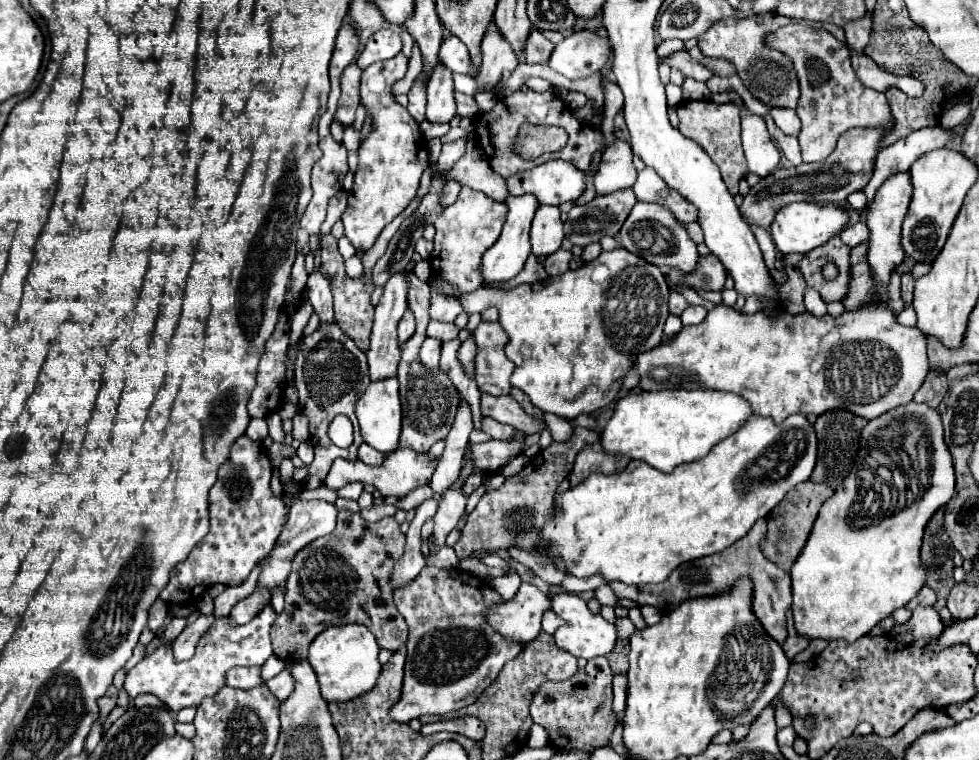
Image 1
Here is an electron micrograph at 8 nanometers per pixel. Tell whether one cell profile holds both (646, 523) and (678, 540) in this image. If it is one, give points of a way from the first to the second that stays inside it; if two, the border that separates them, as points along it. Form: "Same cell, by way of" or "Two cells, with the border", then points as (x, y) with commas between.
Same cell, by way of (662, 531)

